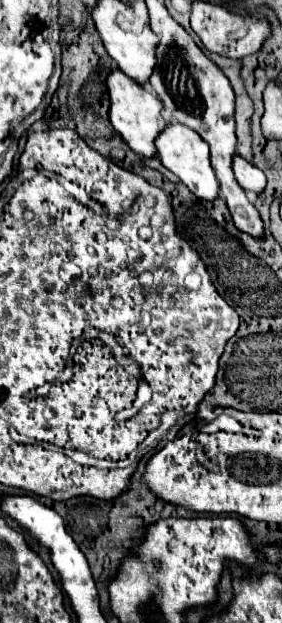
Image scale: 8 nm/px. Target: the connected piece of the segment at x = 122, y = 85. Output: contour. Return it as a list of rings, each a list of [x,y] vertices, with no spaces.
[[[114,68],[108,72],[106,88],[110,96],[110,122],[114,130],[124,138],[124,142],[140,156],[156,156],[154,140],[164,130],[166,120],[160,116],[162,102],[156,94],[152,94],[148,88],[140,86],[134,78],[124,74],[120,68]]]

